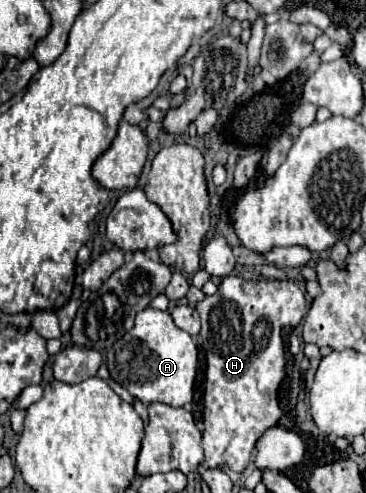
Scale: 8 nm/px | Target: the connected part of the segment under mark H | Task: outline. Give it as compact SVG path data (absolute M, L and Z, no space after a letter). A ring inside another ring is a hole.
M236 275L222 279L218 291L212 297L204 297L196 311L202 319L202 331L198 335L200 347L206 351L206 387L202 402L204 406L202 449L206 469L232 469L242 473L252 457L252 445L258 435L268 427L278 425L282 411L278 405L278 387L286 376L285 346L282 341L284 325L298 325L308 313L304 293L292 281L246 281Z

